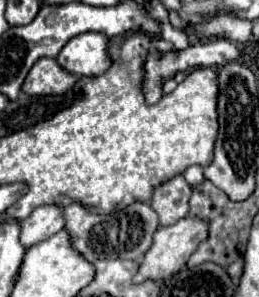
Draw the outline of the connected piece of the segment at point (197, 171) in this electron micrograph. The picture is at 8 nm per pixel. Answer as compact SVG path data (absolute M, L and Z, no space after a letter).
M189 166L185 172L183 172L183 178L191 184L191 186L197 186L201 182L205 182L205 176L203 176L203 168L201 166Z

